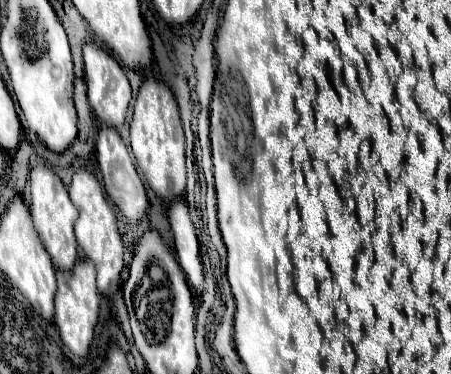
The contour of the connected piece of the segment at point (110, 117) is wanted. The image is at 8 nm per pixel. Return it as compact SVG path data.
M88 41L84 45L84 63L86 63L84 77L86 77L86 85L88 85L88 101L90 101L90 107L96 115L96 119L108 127L118 129L124 123L126 111L130 105L130 83L128 83L128 77L126 77L122 65L94 41Z

